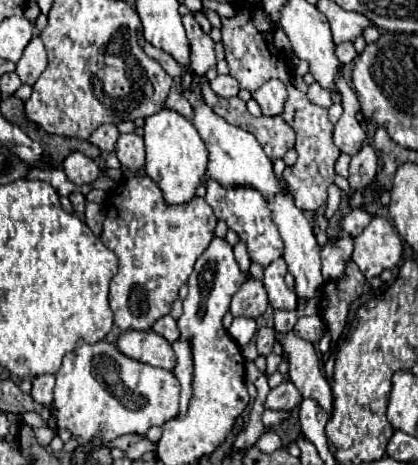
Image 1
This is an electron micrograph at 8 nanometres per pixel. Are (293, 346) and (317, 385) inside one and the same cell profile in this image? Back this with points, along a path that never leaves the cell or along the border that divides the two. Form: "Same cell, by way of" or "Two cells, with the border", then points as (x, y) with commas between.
Same cell, by way of (313, 362)

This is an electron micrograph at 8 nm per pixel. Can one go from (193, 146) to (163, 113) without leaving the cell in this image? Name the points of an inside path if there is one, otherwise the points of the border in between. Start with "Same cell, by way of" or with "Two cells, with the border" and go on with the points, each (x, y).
Same cell, by way of (187, 145), (173, 121)

